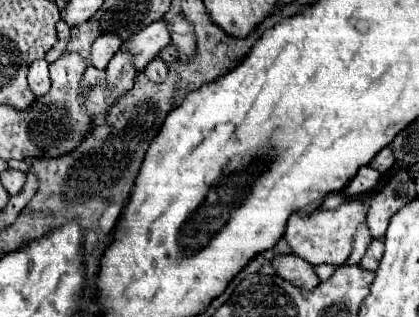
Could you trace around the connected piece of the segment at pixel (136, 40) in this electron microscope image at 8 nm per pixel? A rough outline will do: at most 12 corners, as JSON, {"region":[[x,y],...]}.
{"region":[[165,20],[151,22],[137,32],[127,48],[135,68],[145,66],[169,46]]}

